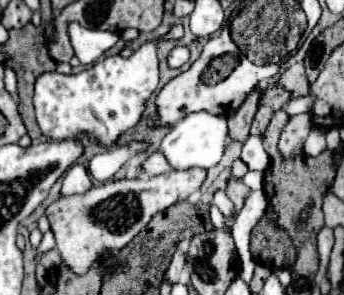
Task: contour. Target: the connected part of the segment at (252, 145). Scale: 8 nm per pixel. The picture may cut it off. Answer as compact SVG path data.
M250 136L250 138L246 140L240 158L248 164L250 170L260 170L260 172L264 172L264 170L268 168L268 164L270 164L270 158L268 158L268 154L266 154L264 148L262 148L262 138L260 138L260 136Z

